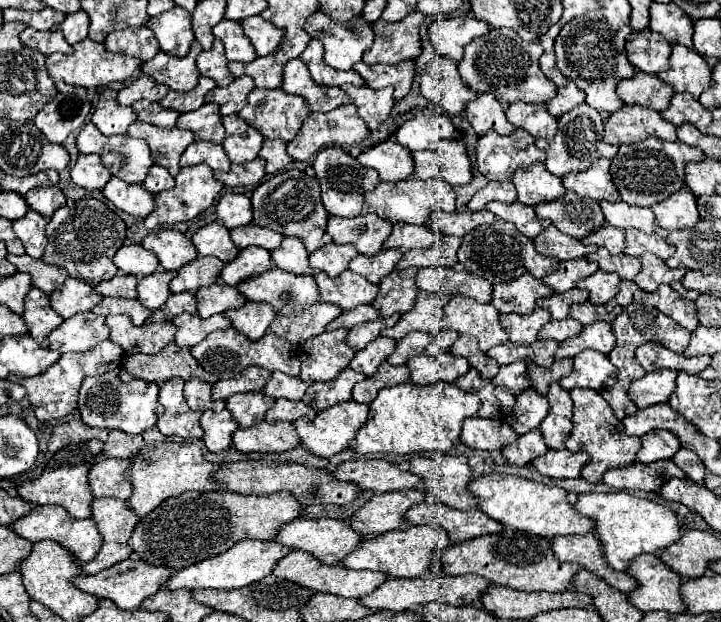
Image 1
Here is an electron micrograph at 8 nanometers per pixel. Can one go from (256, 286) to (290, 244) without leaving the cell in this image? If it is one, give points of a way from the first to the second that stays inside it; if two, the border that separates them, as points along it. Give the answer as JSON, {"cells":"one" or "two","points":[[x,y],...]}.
{"cells":"two","points":[[273,265],[276,266],[276,268],[288,271],[289,273],[294,273],[295,275],[314,276]]}

